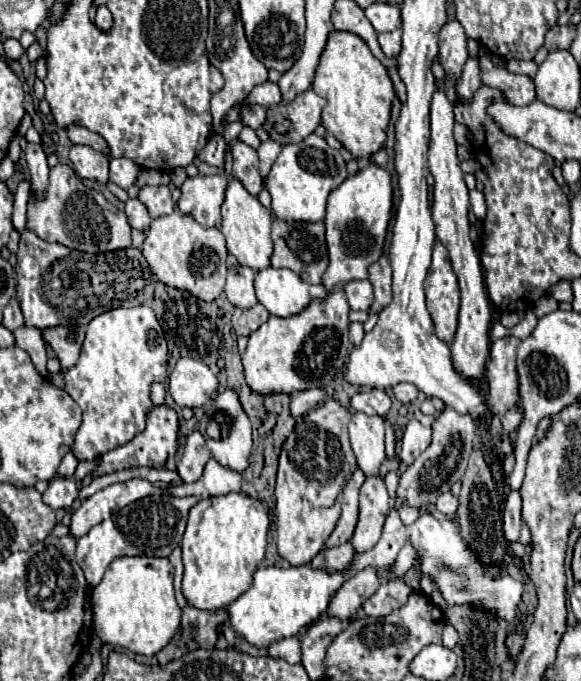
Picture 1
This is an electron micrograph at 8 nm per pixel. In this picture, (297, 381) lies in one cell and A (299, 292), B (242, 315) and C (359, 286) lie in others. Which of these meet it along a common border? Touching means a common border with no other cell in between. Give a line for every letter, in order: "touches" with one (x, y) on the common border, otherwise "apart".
A: touches (302, 310)
B: touches (260, 326)
C: touches (346, 298)

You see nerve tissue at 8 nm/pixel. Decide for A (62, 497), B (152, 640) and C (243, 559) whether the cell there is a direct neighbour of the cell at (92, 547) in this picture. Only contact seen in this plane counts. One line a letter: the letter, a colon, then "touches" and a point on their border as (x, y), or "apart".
A: apart
B: touches (125, 555)
C: touches (187, 519)

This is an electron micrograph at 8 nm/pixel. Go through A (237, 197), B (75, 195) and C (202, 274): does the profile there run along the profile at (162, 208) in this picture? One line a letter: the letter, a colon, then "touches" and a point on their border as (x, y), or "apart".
A: apart
B: apart
C: touches (163, 215)

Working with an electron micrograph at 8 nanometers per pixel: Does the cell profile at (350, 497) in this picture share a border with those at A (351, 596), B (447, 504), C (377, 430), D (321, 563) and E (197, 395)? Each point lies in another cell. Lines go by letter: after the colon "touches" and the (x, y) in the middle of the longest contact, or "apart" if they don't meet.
A: apart
B: apart
C: touches (362, 472)
D: touches (336, 545)
E: apart

